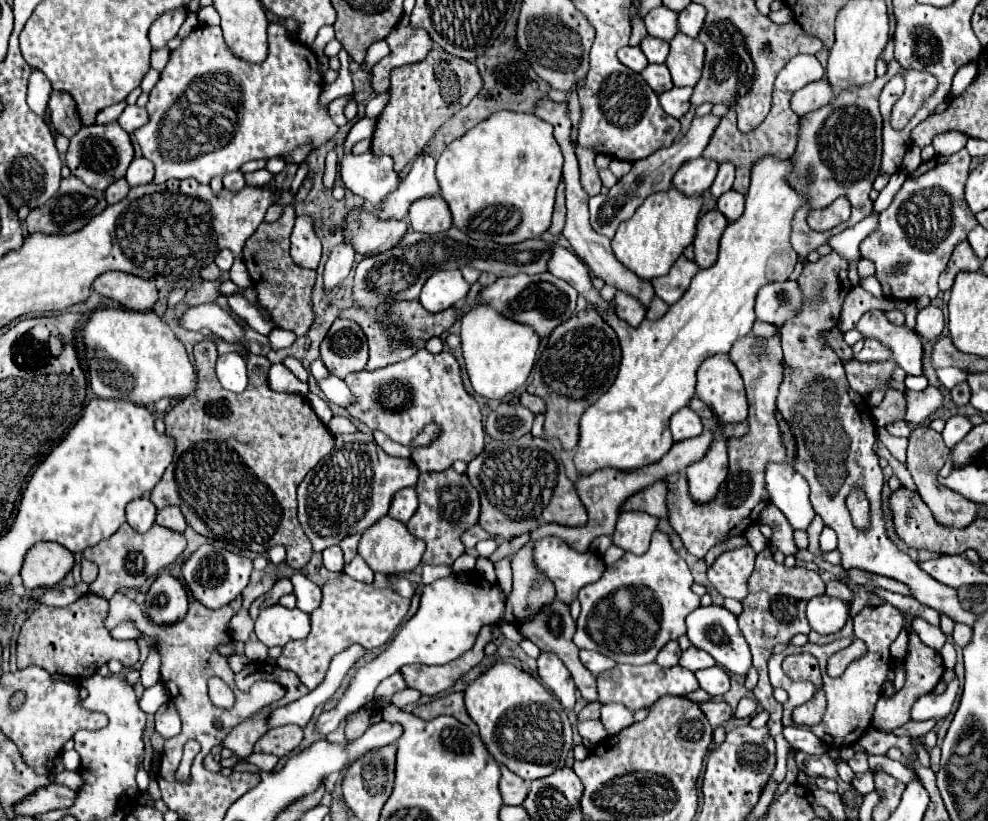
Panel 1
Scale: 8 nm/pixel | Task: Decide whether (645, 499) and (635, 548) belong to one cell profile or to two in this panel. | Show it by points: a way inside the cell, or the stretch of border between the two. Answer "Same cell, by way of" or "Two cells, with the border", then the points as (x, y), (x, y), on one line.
Two cells, with the border (620, 513), (631, 511), (647, 512), (650, 516), (655, 516), (659, 519)

